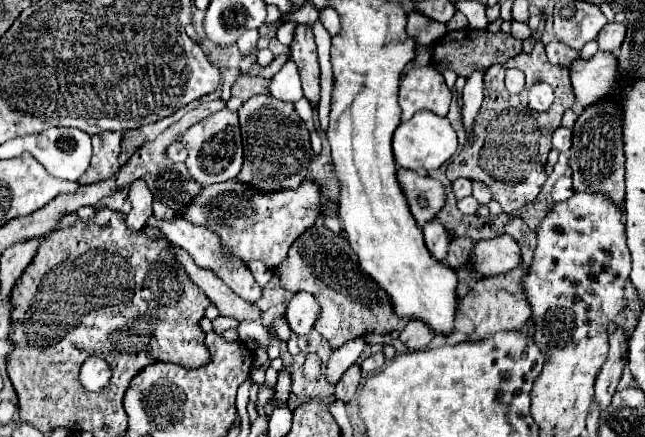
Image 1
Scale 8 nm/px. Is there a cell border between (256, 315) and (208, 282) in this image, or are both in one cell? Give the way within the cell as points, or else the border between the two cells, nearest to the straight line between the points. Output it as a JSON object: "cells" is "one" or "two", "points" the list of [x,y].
{"cells":"one","points":[[228,306]]}

